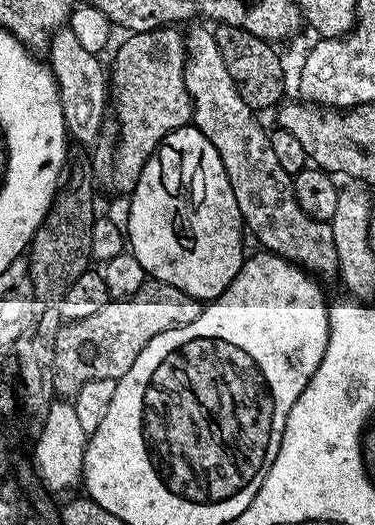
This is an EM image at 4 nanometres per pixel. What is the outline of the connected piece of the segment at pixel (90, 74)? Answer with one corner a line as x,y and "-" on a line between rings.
69,27
59,29
50,38
48,64
58,84
66,131
83,147
92,147
96,143
102,119
108,113
108,98
111,96
108,69
105,64
102,66
100,61
99,55
84,51
82,44

